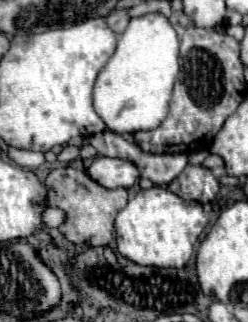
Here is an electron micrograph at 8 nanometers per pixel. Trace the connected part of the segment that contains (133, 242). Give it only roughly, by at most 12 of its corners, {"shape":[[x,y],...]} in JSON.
{"shape":[[138,191],[116,217],[118,253],[184,267],[208,225],[200,203]]}

